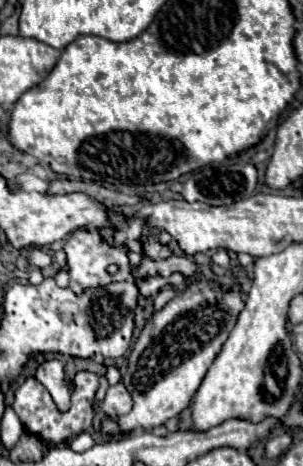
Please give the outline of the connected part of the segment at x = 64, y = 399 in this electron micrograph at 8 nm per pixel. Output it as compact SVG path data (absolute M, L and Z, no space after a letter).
M59 359L43 361L43 363L37 367L35 377L47 387L47 391L51 393L53 401L57 403L57 407L59 407L61 411L67 411L67 409L69 409L71 393L69 393L65 381L63 381L63 361L59 361Z

